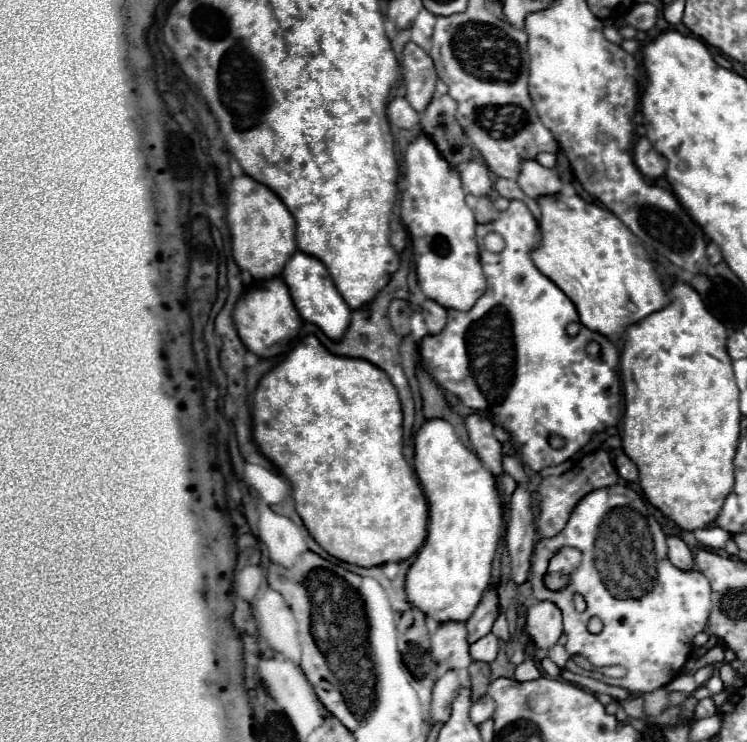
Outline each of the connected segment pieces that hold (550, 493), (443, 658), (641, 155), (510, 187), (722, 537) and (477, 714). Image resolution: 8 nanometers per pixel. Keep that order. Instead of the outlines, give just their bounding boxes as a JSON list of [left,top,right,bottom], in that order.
[[537,449,619,539],[429,621,473,669],[633,137,667,179],[495,179,521,199],[695,527,731,549],[469,695,495,725]]

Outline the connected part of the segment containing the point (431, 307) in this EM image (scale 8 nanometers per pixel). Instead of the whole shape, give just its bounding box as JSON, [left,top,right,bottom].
[421,299,447,333]

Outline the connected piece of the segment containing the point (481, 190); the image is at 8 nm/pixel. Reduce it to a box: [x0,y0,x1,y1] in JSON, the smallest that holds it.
[461,161,493,195]

